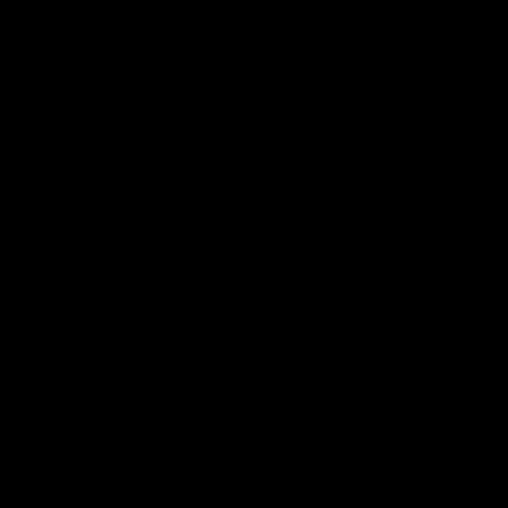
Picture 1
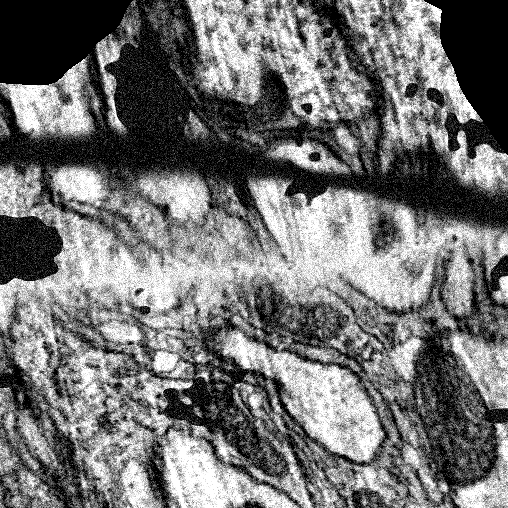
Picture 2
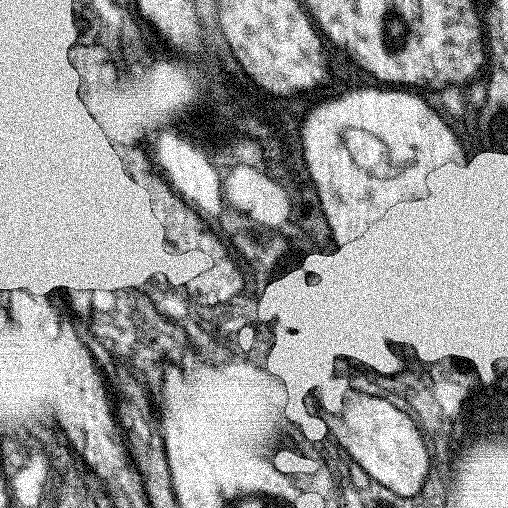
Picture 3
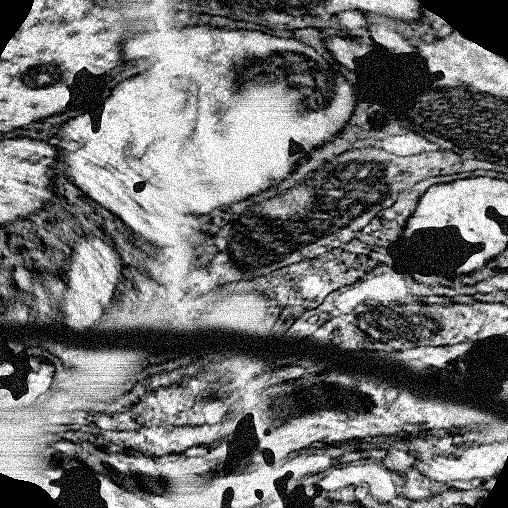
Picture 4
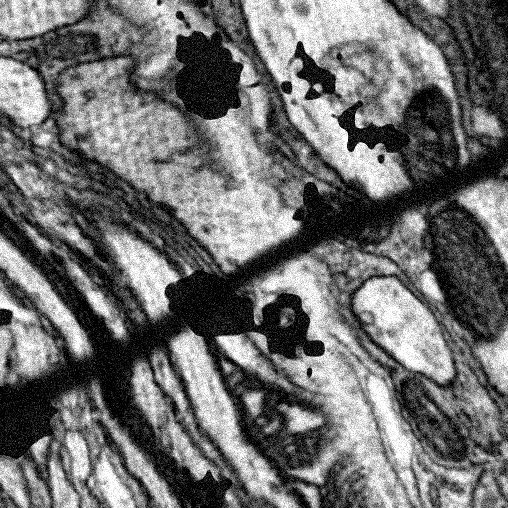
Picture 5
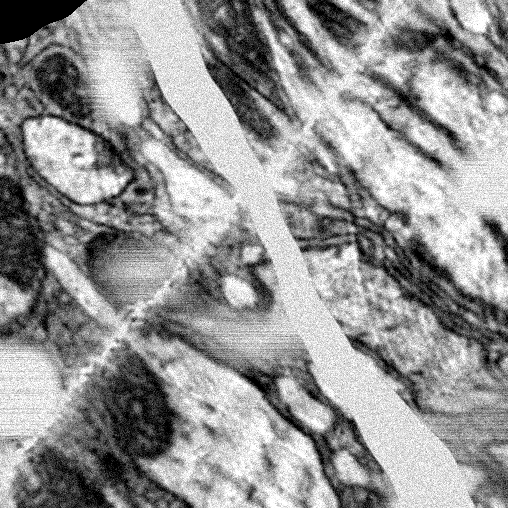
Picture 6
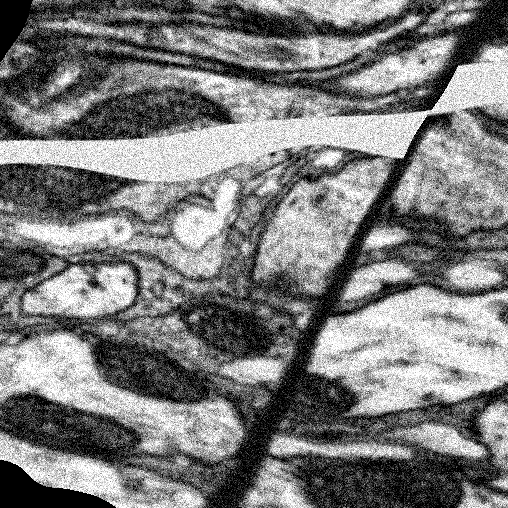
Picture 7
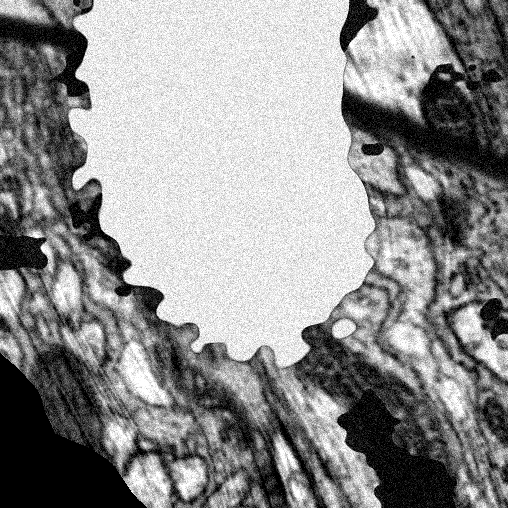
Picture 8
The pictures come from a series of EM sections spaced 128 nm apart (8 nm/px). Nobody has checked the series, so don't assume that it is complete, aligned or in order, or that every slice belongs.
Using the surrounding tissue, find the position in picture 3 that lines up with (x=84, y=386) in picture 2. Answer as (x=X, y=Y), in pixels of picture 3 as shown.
(x=117, y=354)

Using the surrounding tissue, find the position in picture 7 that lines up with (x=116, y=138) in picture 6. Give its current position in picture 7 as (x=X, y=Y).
(x=94, y=248)

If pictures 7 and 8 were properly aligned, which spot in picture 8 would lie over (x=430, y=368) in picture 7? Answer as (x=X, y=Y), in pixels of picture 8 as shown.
(x=390, y=35)

